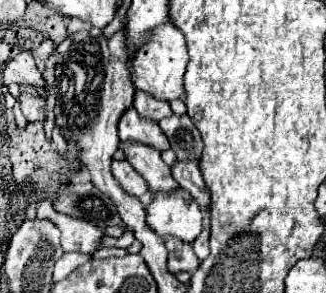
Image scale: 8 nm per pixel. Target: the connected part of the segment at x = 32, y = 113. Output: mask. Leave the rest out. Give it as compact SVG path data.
M23 93L21 95L21 109L23 109L23 115L27 117L27 121L41 121L43 123L47 117L45 99L39 95Z

